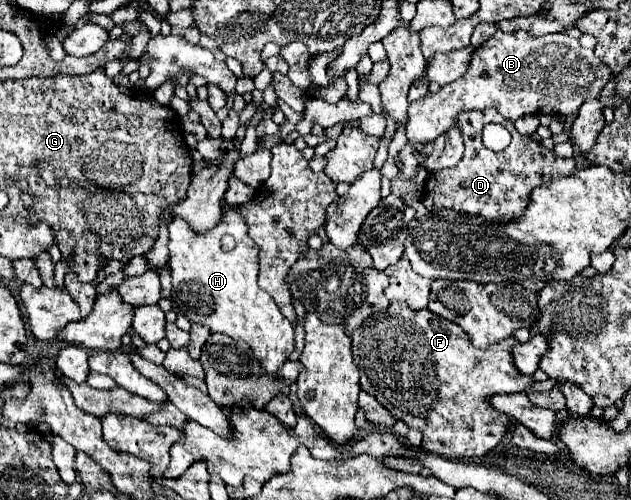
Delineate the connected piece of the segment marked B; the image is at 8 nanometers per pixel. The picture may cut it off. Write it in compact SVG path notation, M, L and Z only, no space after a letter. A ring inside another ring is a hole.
M497 31L475 49L465 77L443 85L429 97L409 103L407 137L409 141L419 143L433 141L455 125L457 113L471 109L497 107L509 121L523 115L571 115L579 111L583 101L599 97L611 75L609 67L605 67L605 63L601 63L591 49L581 47L577 39L571 39L565 33L531 37L523 31Z

